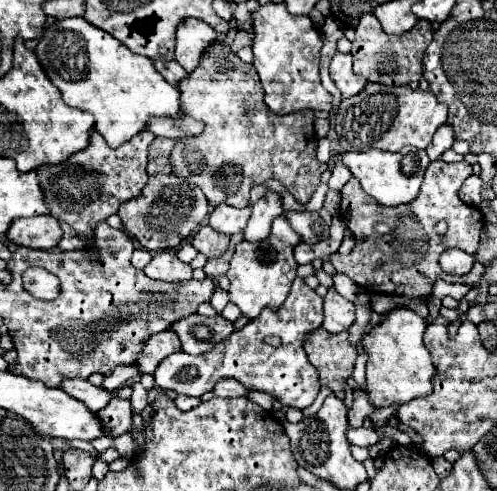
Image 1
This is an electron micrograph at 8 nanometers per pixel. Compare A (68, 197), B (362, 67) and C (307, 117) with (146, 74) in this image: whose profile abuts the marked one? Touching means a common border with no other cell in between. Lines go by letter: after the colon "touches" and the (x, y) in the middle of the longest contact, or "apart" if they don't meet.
A: touches (121, 144)
B: apart
C: touches (180, 101)

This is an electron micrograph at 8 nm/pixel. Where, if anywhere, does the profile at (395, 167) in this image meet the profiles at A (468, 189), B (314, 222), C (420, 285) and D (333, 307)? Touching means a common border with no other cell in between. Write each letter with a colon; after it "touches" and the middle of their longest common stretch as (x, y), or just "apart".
A: apart
B: apart
C: touches (388, 205)
D: apart

